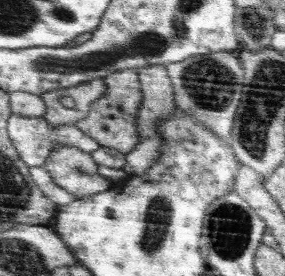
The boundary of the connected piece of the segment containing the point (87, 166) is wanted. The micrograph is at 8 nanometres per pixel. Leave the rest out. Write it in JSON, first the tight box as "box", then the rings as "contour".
{"box":[44,146,112,197],"contour":[[[58,146],[44,164],[50,179],[67,192],[83,197],[110,190],[112,182],[99,175],[99,165],[79,148]]]}

